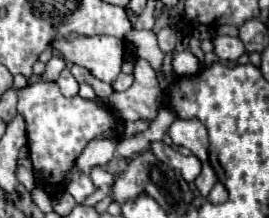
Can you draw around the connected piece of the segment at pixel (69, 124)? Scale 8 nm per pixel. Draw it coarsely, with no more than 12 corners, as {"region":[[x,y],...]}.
{"region":[[56,83],[18,91],[30,157],[44,183],[62,179],[118,117]]}

